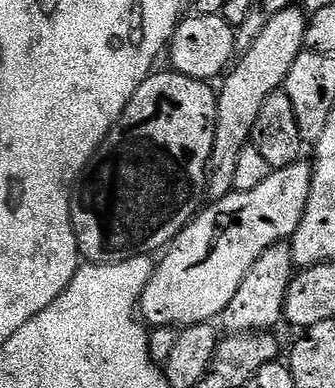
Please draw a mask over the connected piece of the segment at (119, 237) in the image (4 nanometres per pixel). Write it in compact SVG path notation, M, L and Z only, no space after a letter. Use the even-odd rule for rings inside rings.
M156 70L145 78L145 82L141 82L141 86L137 86L129 106L125 106L122 118L115 124L114 131L110 136L103 139L103 145L91 157L91 162L82 173L71 198L71 225L79 243L79 255L84 261L92 264L112 264L113 262L125 262L134 256L151 256L155 254L158 248L160 250L166 249L175 239L175 236L198 216L201 205L204 203L202 200L205 200L209 165L215 149L215 127L217 126L219 97L216 89L210 87L212 85L206 80L194 80L174 70L167 70L167 72Z

